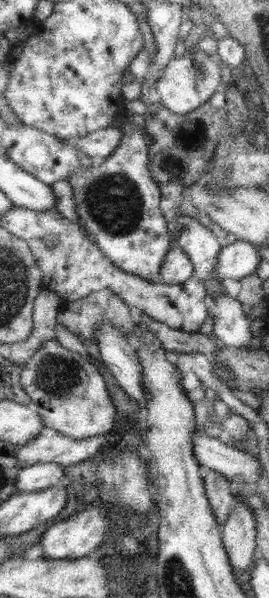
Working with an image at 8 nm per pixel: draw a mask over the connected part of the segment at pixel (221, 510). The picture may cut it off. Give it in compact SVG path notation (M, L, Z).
M206 466L201 467L200 471L214 517L220 524L224 524L237 503L236 497L230 491L230 482Z

